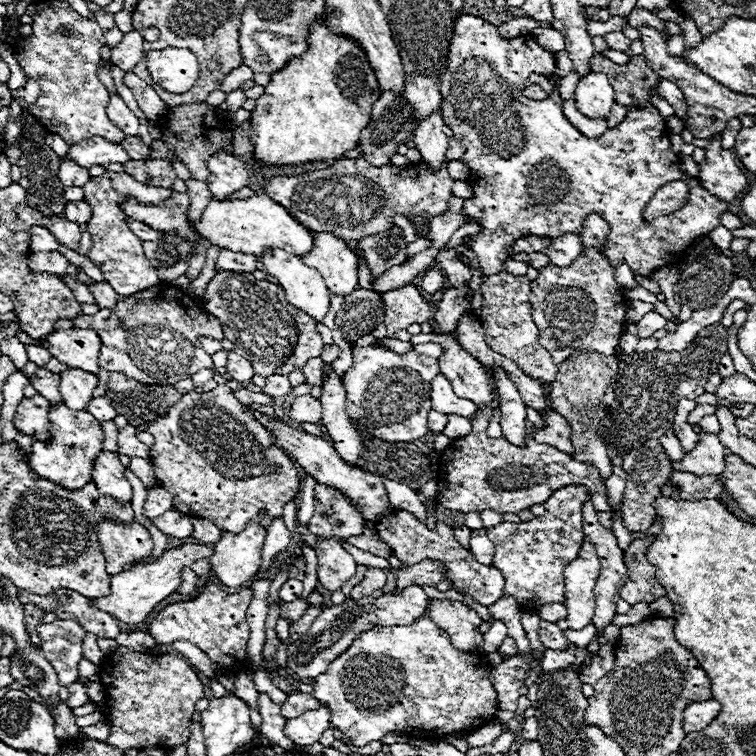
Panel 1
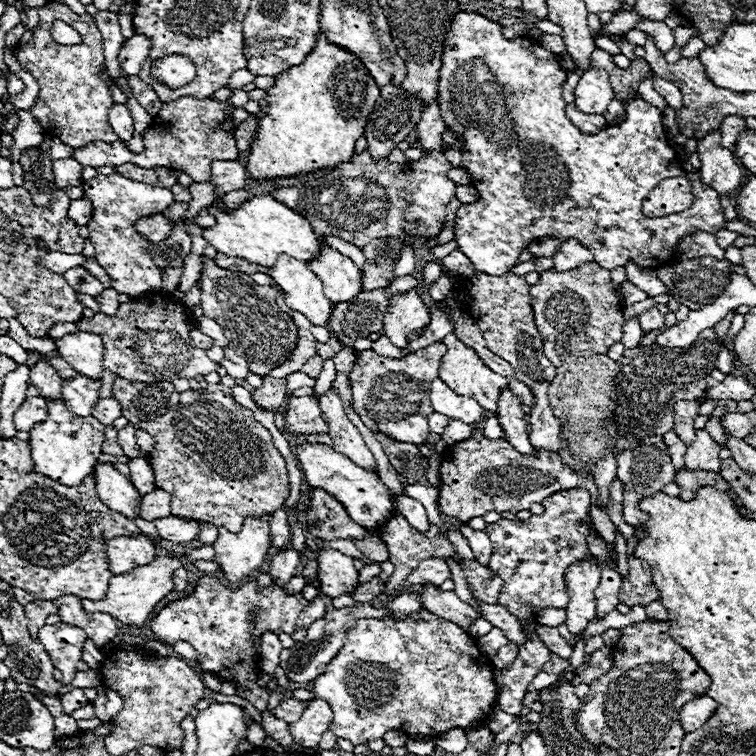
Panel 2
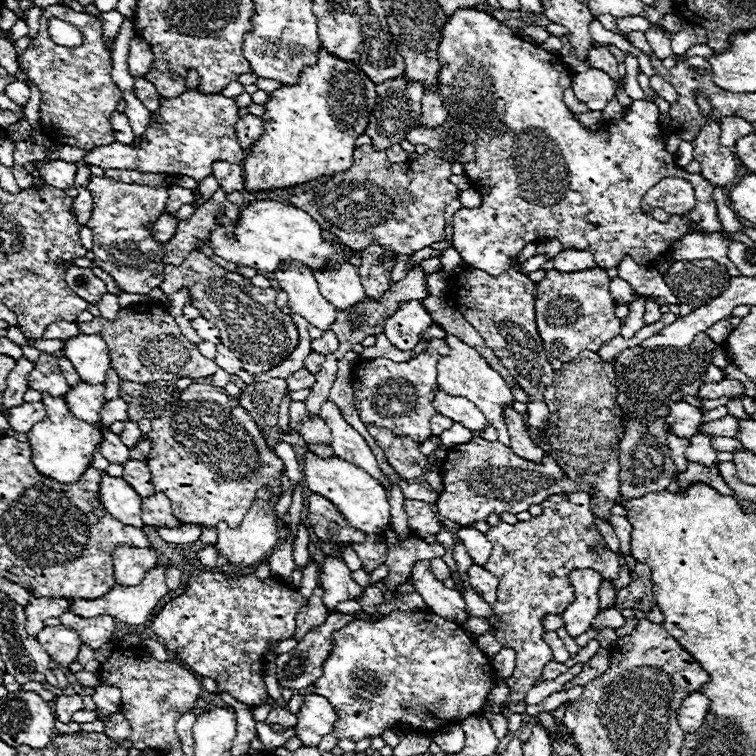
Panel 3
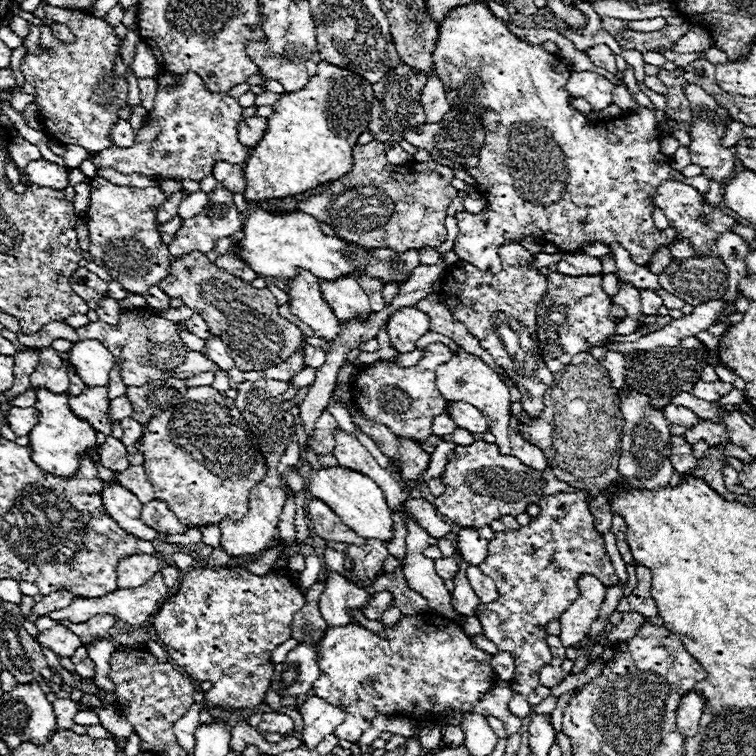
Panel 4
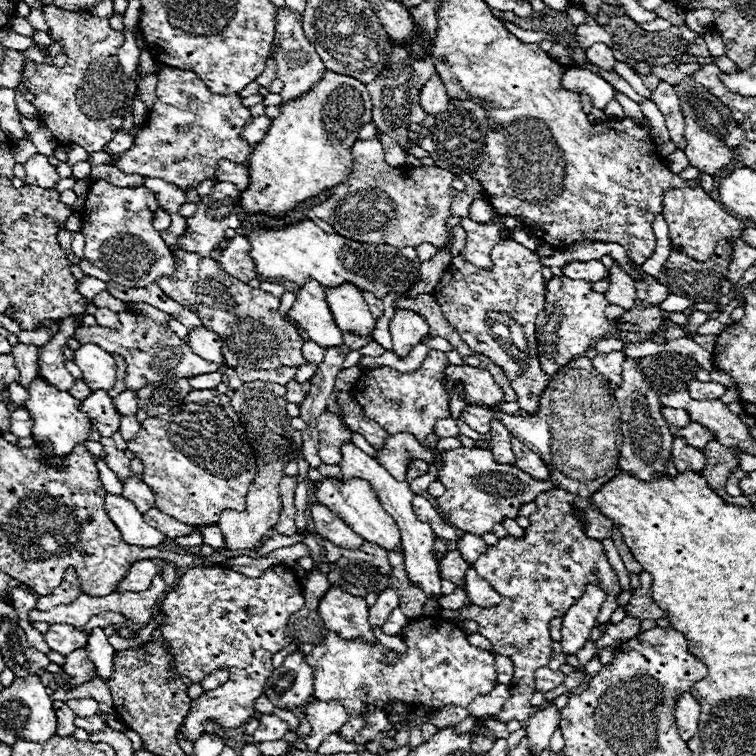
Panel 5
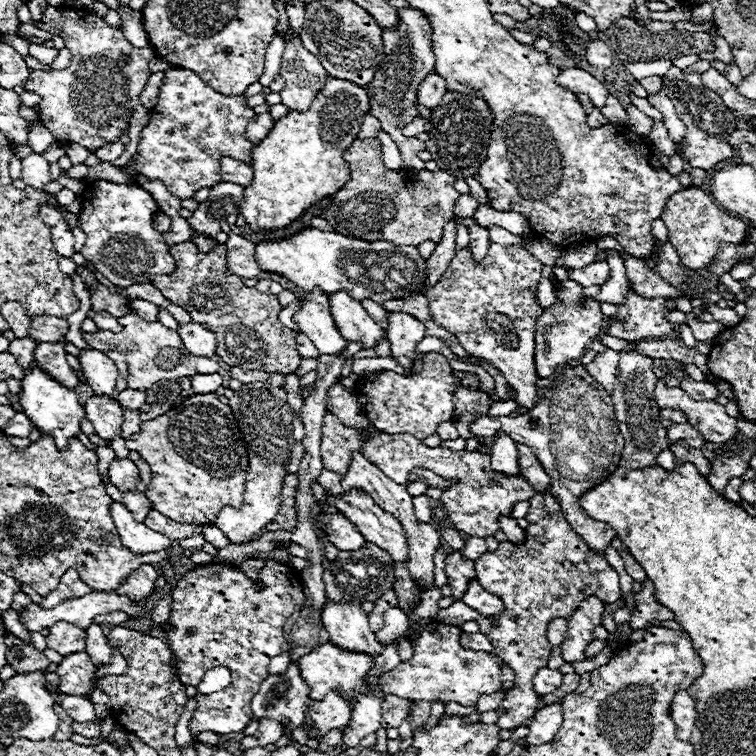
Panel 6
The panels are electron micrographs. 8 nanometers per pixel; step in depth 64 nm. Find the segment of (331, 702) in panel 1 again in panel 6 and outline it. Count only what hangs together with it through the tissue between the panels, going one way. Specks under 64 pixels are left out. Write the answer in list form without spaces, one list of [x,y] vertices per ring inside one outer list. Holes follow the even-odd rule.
[[[430,622],[412,642],[414,656],[408,662],[398,664],[394,670],[380,676],[378,686],[384,696],[394,694],[404,700],[442,700],[442,702],[458,702],[462,706],[474,706],[478,696],[494,694],[500,690],[500,672],[502,660],[494,654],[486,652],[466,652],[460,642],[460,628]],[[326,642],[326,644],[314,648],[312,652],[304,654],[298,664],[300,664],[300,672],[302,672],[300,676],[308,684],[312,700],[322,700],[326,696],[326,692],[330,692],[334,688],[346,692],[346,696],[350,696],[350,700],[352,700],[356,692],[362,692],[362,676],[374,666],[374,660],[370,660],[370,656],[342,652],[342,650],[334,648],[334,644]]]

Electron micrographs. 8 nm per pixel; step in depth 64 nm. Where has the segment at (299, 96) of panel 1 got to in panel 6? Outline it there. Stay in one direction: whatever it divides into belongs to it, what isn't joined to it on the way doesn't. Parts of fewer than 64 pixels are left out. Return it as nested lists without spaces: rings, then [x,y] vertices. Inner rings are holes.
[[[328,78],[308,112],[288,112],[288,116],[276,120],[274,128],[256,144],[250,156],[254,180],[244,190],[240,214],[252,232],[268,234],[286,230],[308,208],[332,196],[350,180],[350,168],[342,160],[342,152],[356,140],[368,110],[370,98],[362,88]]]

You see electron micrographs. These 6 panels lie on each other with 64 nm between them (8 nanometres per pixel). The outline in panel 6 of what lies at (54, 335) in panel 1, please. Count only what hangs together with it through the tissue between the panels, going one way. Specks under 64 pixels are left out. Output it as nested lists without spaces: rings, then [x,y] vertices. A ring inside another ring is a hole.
[[[82,350],[80,356],[80,366],[84,372],[84,378],[88,386],[98,394],[98,396],[114,396],[116,382],[118,382],[118,368],[116,364],[100,350]]]

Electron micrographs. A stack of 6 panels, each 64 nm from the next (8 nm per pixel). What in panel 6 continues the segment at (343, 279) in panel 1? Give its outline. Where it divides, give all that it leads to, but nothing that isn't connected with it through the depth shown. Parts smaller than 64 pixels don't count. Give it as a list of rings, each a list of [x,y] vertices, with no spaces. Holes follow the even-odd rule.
[[[336,292],[328,296],[332,316],[338,332],[348,340],[362,344],[362,348],[376,348],[384,338],[384,330],[368,316],[360,302],[352,300],[346,292]]]

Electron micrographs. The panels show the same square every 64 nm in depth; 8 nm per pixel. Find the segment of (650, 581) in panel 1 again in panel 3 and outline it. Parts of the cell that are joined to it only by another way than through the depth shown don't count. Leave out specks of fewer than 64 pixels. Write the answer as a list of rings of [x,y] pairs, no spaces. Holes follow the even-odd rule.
[[[636,562],[630,576],[632,576],[632,582],[616,594],[616,608],[618,610],[632,608],[632,610],[650,612],[654,608],[650,568],[642,562]]]

